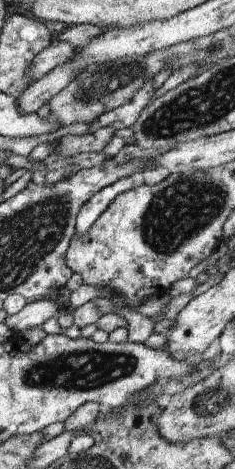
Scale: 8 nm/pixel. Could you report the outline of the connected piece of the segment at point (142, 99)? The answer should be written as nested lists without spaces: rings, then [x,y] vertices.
[[[147,80],[129,102],[116,107],[115,109],[102,113],[89,124],[87,134],[95,133],[98,129],[110,127],[118,130],[123,127],[131,127],[139,117],[141,110],[149,104],[156,89],[153,88],[153,81]]]

